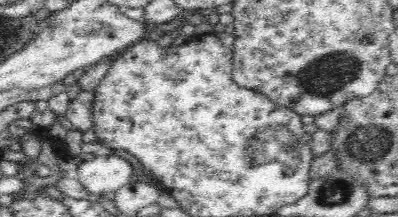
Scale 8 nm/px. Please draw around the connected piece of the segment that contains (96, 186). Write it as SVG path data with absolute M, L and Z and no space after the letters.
M114 154L89 161L78 159L77 173L82 186L92 194L109 194L128 184L134 171L128 161Z

